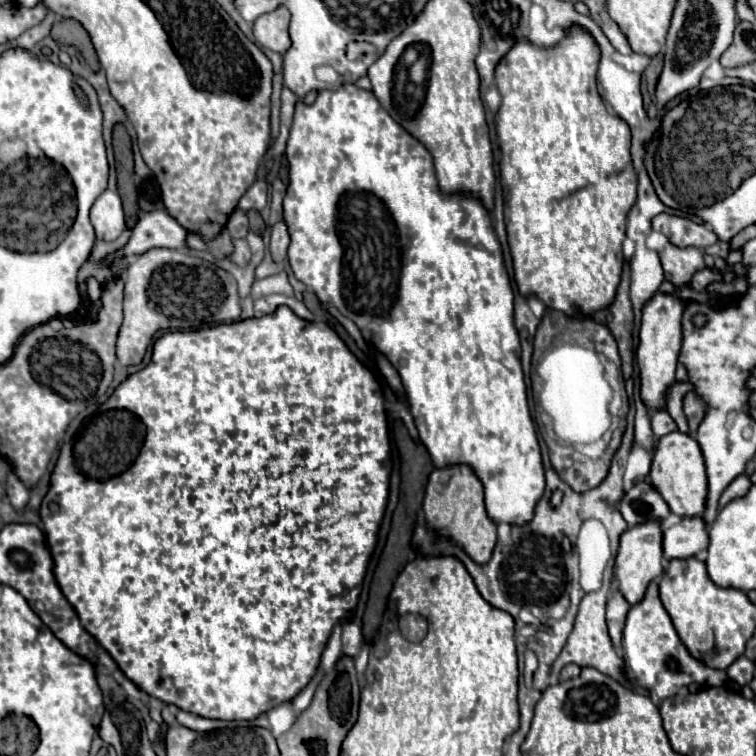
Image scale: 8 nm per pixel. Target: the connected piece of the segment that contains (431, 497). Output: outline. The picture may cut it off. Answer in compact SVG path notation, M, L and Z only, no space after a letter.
M449 464L445 468L435 468L429 476L423 510L425 522L437 532L457 540L477 564L483 564L491 558L491 552L497 544L497 522L493 522L485 510L483 484L469 464Z

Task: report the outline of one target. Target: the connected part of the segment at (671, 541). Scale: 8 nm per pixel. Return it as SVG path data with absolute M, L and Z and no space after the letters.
M674 513L662 521L663 556L691 558L709 544L709 530L701 516L679 517Z

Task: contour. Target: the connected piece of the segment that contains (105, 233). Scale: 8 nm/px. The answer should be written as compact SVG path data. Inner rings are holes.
M105 190L91 206L91 222L97 232L97 240L115 240L125 228L125 214L121 198L113 190Z

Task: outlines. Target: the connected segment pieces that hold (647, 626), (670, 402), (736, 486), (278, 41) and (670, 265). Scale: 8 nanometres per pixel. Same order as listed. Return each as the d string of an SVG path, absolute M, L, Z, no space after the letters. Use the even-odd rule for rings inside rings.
M655 582L649 584L645 598L639 604L633 604L627 612L627 622L623 630L623 660L623 672L627 680L645 690L655 690L661 700L675 696L683 686L689 686L691 682L707 686L723 686L727 682L725 670L707 668L701 660L695 660L687 652L667 610L659 600L659 590Z
M677 382L673 386L667 388L667 394L665 394L665 406L667 406L667 412L671 414L671 418L677 422L679 430L681 432L687 432L687 418L683 414L683 398L687 392L694 390L694 386L687 384L687 382Z
M745 474L737 476L737 478L725 488L725 492L721 494L721 498L719 498L719 510L723 510L731 500L743 496L743 494L749 490L749 486L751 486L751 482L749 482L749 478L747 478Z
M279 6L277 10L273 10L269 14L259 16L255 20L255 26L253 26L255 40L261 46L269 48L269 50L275 50L279 54L285 54L287 48L291 46L289 20L291 20L291 14L283 6Z
M667 244L661 252L661 264L665 270L665 280L671 284L689 284L693 272L703 268L703 252L689 246L679 248L675 244Z

